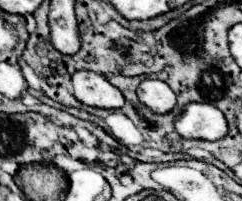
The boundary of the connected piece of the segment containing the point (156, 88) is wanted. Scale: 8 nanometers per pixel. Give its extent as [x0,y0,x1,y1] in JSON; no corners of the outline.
[138,78,176,114]

